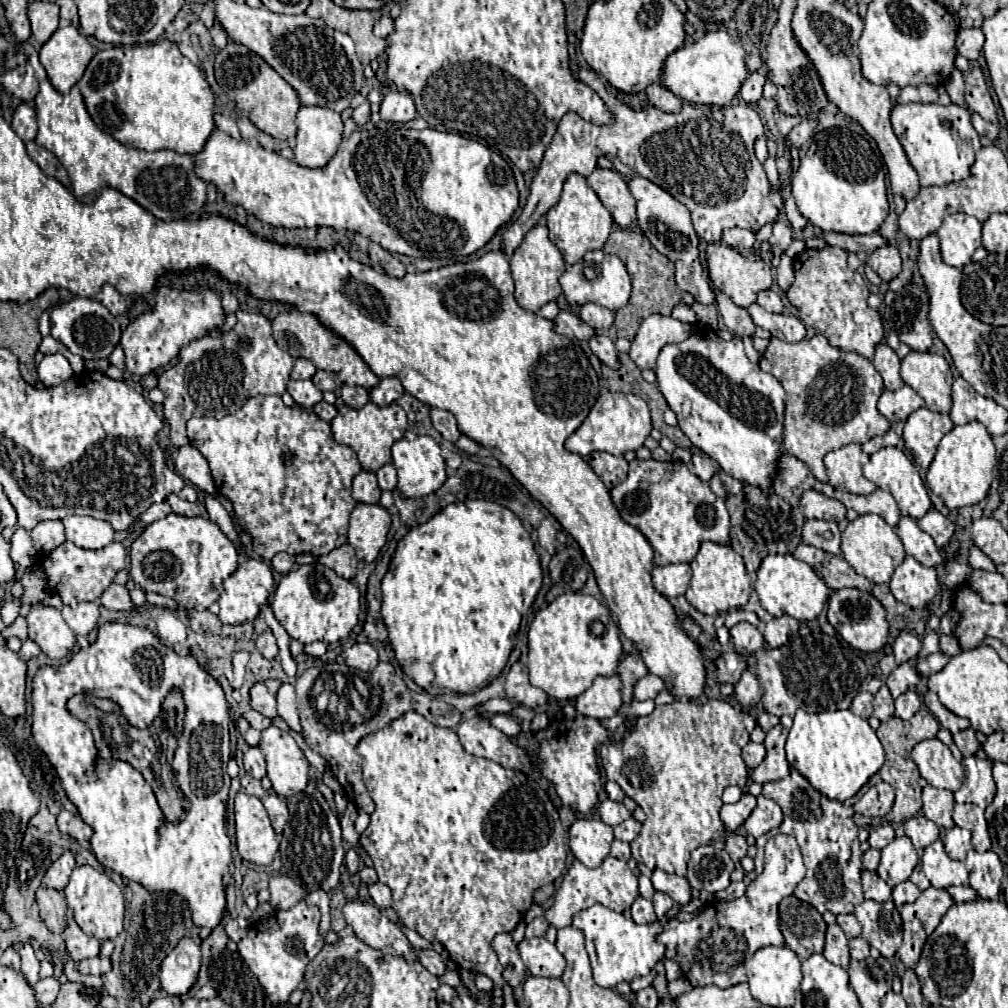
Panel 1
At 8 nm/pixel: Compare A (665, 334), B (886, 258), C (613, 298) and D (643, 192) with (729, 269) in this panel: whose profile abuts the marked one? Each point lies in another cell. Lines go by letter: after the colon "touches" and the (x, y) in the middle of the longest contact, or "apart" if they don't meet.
A: apart
B: apart
C: apart
D: touches (709, 282)

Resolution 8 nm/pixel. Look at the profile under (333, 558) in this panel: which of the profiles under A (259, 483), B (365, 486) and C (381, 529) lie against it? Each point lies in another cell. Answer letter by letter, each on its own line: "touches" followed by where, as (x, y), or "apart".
A: touches (332, 549)
B: apart
C: touches (355, 551)

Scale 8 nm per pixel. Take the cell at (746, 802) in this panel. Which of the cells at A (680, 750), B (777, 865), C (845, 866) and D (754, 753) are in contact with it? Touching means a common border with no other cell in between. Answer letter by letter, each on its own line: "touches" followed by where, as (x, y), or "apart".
A: touches (720, 818)
B: apart
C: touches (750, 813)
D: apart

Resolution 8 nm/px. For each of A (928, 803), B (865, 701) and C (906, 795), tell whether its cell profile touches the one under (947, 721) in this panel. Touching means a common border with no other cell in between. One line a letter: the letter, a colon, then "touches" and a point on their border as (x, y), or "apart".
A: apart
B: apart
C: touches (933, 715)

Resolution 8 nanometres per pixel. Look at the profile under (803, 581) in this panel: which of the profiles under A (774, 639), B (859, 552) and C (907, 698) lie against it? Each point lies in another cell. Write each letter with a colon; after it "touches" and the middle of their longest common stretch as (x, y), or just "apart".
A: touches (788, 615)
B: apart
C: apart

